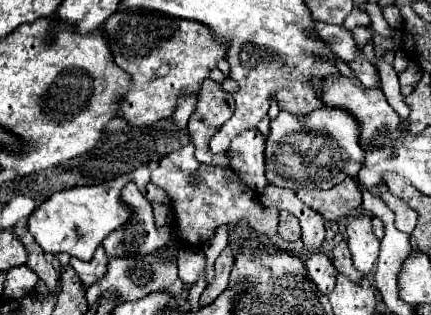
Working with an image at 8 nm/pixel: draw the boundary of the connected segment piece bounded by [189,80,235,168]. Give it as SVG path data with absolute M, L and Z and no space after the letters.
M205 80L199 92L197 108L189 118L189 134L195 140L195 158L201 164L229 168L229 156L213 154L209 150L209 140L233 116L233 110L235 110L233 96L223 92L223 88L217 82Z

